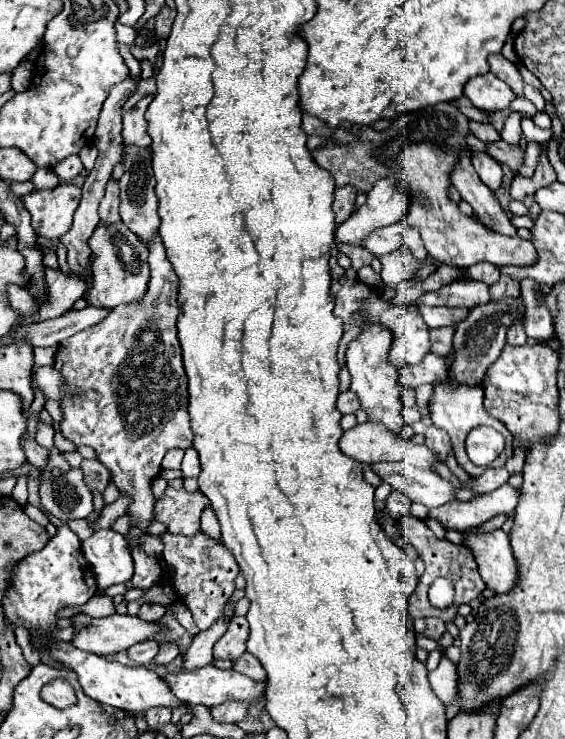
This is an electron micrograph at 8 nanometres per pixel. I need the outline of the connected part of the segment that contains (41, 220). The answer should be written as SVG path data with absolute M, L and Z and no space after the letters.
M61 183L55 189L35 189L21 197L31 213L33 229L39 237L57 241L71 229L73 213L81 199L81 187Z

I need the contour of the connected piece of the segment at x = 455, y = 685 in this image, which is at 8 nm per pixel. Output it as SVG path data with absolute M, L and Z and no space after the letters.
M443 655L439 667L429 673L429 683L435 695L447 707L447 721L451 721L459 713L459 671L457 665Z

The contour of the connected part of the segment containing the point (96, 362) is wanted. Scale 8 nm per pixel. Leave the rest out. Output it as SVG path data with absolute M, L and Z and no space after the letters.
M159 233L149 241L151 285L147 299L139 307L115 307L111 313L87 331L79 331L59 343L55 369L71 387L77 387L83 397L79 401L61 401L63 421L61 433L75 445L93 447L97 459L111 471L111 479L121 493L129 493L133 503L129 515L133 527L127 539L133 543L135 575L133 587L149 589L161 579L161 565L155 557L147 557L137 549L139 535L155 519L151 479L161 471L161 459L173 447L191 447L187 375L181 363L181 347L177 341L177 275L165 257L165 247Z

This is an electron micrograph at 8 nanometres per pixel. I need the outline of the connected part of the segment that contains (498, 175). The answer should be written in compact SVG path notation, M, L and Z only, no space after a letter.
M473 153L471 161L473 161L473 167L475 167L477 175L481 177L481 181L487 187L491 187L491 191L497 191L501 187L501 179L503 179L501 165L495 159L491 159L491 155L487 155L487 153Z

